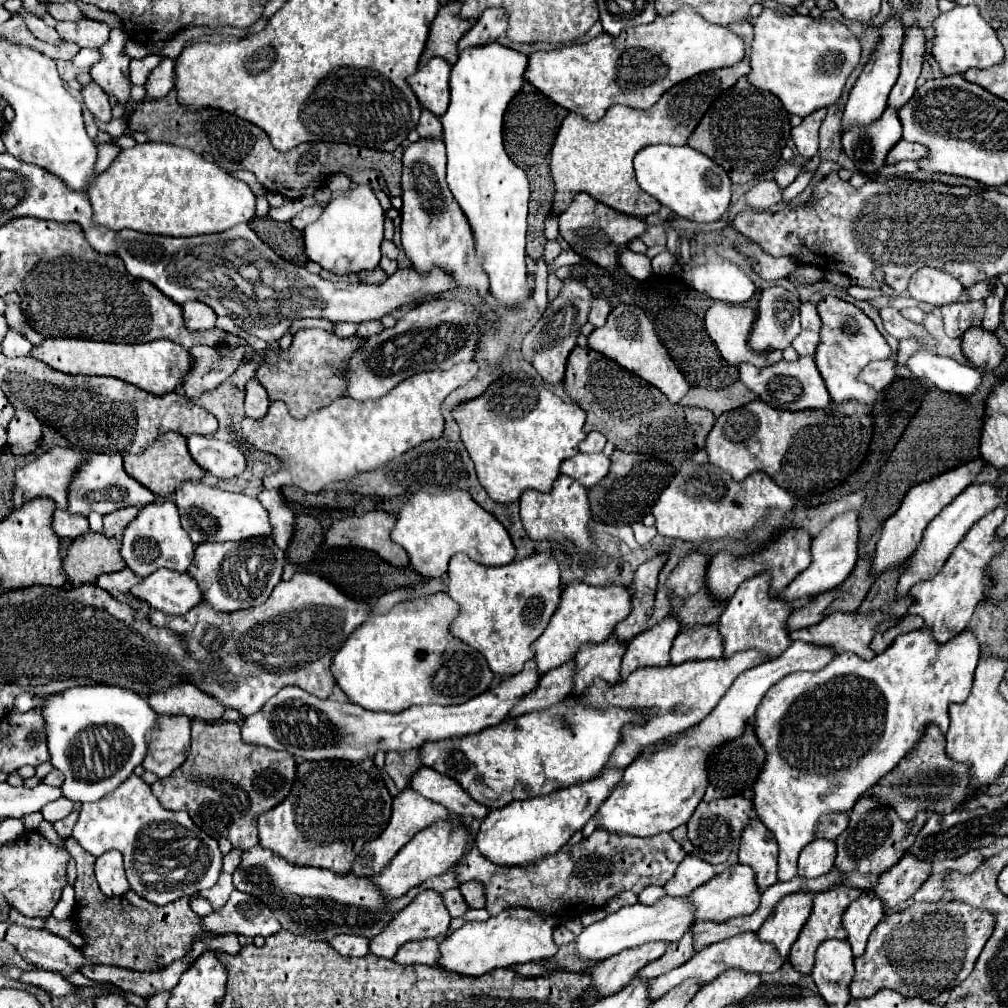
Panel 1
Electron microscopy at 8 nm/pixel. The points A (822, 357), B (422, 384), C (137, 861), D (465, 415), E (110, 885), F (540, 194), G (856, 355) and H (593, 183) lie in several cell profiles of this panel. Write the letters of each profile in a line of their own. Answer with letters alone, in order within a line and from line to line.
A G
B
C
D
E
F
H

